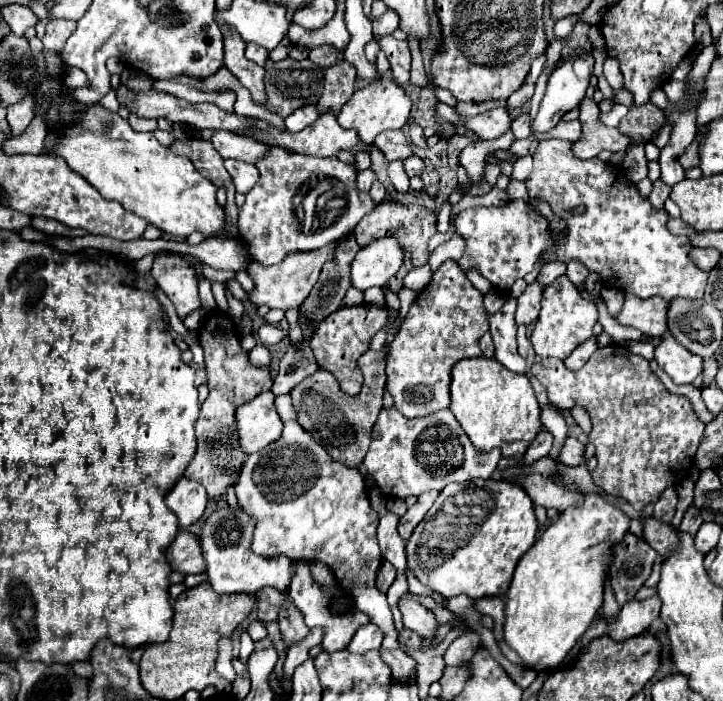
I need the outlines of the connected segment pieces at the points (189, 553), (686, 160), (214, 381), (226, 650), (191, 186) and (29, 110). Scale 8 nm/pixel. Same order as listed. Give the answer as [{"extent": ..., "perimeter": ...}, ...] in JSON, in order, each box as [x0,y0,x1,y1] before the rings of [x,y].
[{"extent":[166,531,206,575],"perimeter":[[[178,531],[176,539],[166,549],[166,559],[174,571],[184,575],[204,573],[204,567],[206,567],[198,537],[188,531]]]},{"extent":[680,141,698,169],"perimeter":[[[694,141],[686,151],[684,155],[680,157],[680,163],[684,169],[690,169],[690,167],[696,167],[698,165],[698,141]]]},{"extent":[184,317,272,497],"perimeter":[[[210,317],[198,331],[198,341],[204,349],[204,363],[208,371],[210,395],[202,405],[196,421],[196,455],[190,461],[184,475],[206,487],[208,497],[224,497],[226,487],[232,487],[246,455],[238,447],[238,433],[234,425],[234,411],[238,405],[254,399],[258,393],[268,391],[272,385],[270,369],[254,369],[248,361],[248,353],[242,351],[234,323],[228,317]]]},{"extent":[216,637,236,683],"perimeter":[[[222,637],[222,641],[218,641],[216,673],[218,673],[222,679],[228,679],[230,683],[236,679],[236,671],[234,671],[234,667],[232,667],[232,639],[230,639],[230,637]]]},{"extent":[56,105,228,239],"perimeter":[[[94,105],[80,117],[77,125],[64,131],[62,141],[56,147],[56,153],[66,159],[70,169],[82,175],[100,195],[108,201],[118,201],[124,209],[144,217],[150,225],[156,225],[160,231],[172,237],[188,237],[194,231],[200,231],[204,237],[222,237],[228,239],[228,221],[226,211],[216,199],[216,185],[202,177],[186,157],[174,155],[168,147],[162,147],[152,133],[132,131],[126,119],[118,113],[110,113],[100,105]]]},{"extent":[6,95,36,135],"perimeter":[[[26,95],[24,99],[20,99],[18,103],[14,103],[7,108],[6,119],[12,135],[24,133],[28,123],[34,119],[34,105],[36,105],[36,97]]]}]

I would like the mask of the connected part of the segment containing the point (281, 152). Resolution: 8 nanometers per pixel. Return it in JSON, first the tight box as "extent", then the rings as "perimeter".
{"extent":[238,147,376,265],"perimeter":[[[272,147],[270,153],[256,163],[260,171],[260,181],[252,191],[246,193],[246,203],[240,209],[240,221],[238,221],[240,233],[248,243],[248,251],[256,261],[260,261],[262,265],[274,265],[274,263],[280,263],[288,253],[310,251],[310,249],[320,249],[324,245],[330,245],[338,241],[338,237],[348,235],[354,229],[354,225],[376,207],[374,199],[368,193],[364,195],[362,191],[358,191],[358,187],[352,185],[352,177],[348,175],[352,169],[348,165],[340,171],[340,179],[338,179],[336,175],[338,165],[344,165],[344,163],[340,163],[338,159],[322,159],[312,155],[288,153],[282,147]]]}

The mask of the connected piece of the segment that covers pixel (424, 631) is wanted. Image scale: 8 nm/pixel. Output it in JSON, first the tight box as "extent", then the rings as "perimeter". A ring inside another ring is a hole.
{"extent":[398,593,438,639],"perimeter":[[[404,593],[398,601],[398,609],[402,613],[402,621],[406,629],[416,631],[424,639],[432,639],[438,623],[430,609],[426,609],[422,603],[414,601],[412,593]]]}

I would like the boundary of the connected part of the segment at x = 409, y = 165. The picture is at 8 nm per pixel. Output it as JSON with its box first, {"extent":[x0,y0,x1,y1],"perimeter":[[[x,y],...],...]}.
{"extent":[404,155,424,177],"perimeter":[[[410,155],[406,161],[404,161],[404,171],[408,177],[416,177],[420,175],[424,169],[424,161],[418,157],[418,155]]]}

